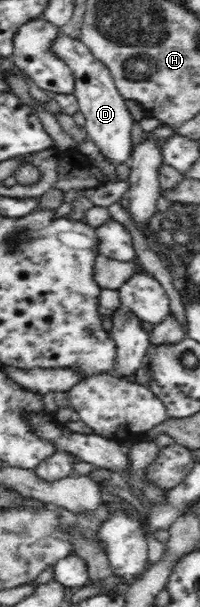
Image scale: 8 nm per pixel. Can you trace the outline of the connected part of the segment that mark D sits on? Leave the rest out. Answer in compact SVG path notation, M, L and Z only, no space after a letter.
M61 31L50 46L51 52L64 61L73 71L76 79L74 95L76 96L80 113L85 117L85 127L88 136L102 155L115 166L129 163L133 153L132 125L135 119L127 109L126 99L121 96L114 83L110 70L100 60L92 55L90 49L79 39L68 37Z

